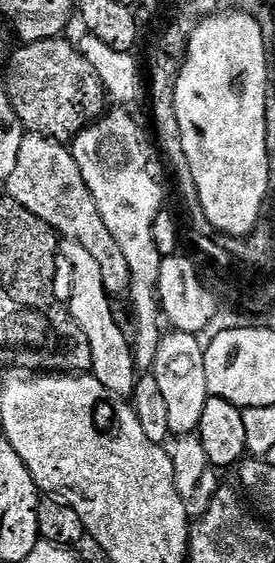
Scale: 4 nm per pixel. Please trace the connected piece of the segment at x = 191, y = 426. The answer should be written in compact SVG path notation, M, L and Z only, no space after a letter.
M173 331L161 336L161 344L157 347L157 355L153 359L151 377L159 385L159 393L163 395L163 402L167 405L167 425L174 436L192 435L203 417L205 402L210 399L205 376L205 348L197 335L188 335L182 331Z

